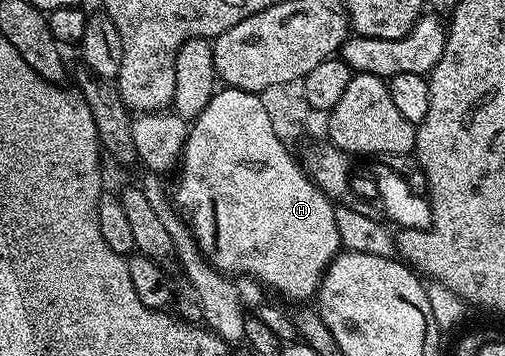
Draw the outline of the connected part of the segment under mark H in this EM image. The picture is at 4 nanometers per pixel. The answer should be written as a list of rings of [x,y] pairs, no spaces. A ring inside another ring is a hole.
[[[222,86],[214,90],[211,101],[207,101],[207,109],[199,113],[199,117],[192,120],[189,128],[189,136],[185,142],[185,148],[181,154],[179,170],[176,172],[177,184],[171,190],[171,199],[178,212],[187,220],[189,229],[193,233],[193,238],[197,241],[197,248],[205,256],[213,268],[221,271],[230,277],[246,275],[249,279],[254,279],[257,283],[262,283],[265,287],[270,287],[273,291],[278,291],[285,299],[301,299],[297,301],[309,301],[317,294],[317,288],[321,285],[321,278],[325,276],[325,270],[329,267],[329,262],[342,250],[341,234],[339,225],[335,225],[335,203],[328,195],[324,195],[315,186],[313,180],[309,178],[308,171],[300,162],[293,160],[293,155],[288,151],[287,143],[275,135],[275,128],[271,117],[263,107],[260,94],[235,89],[234,87]]]

